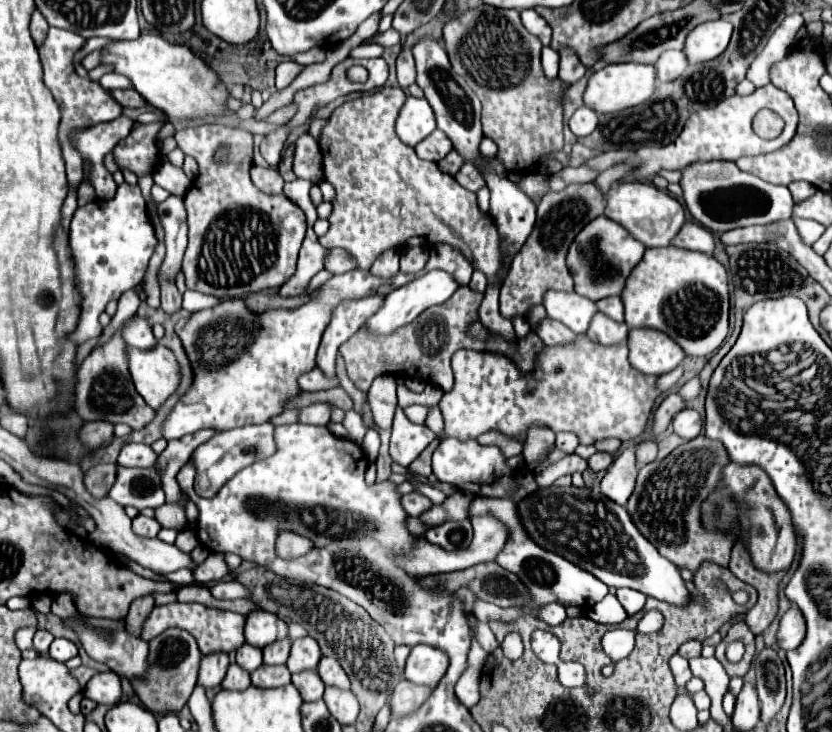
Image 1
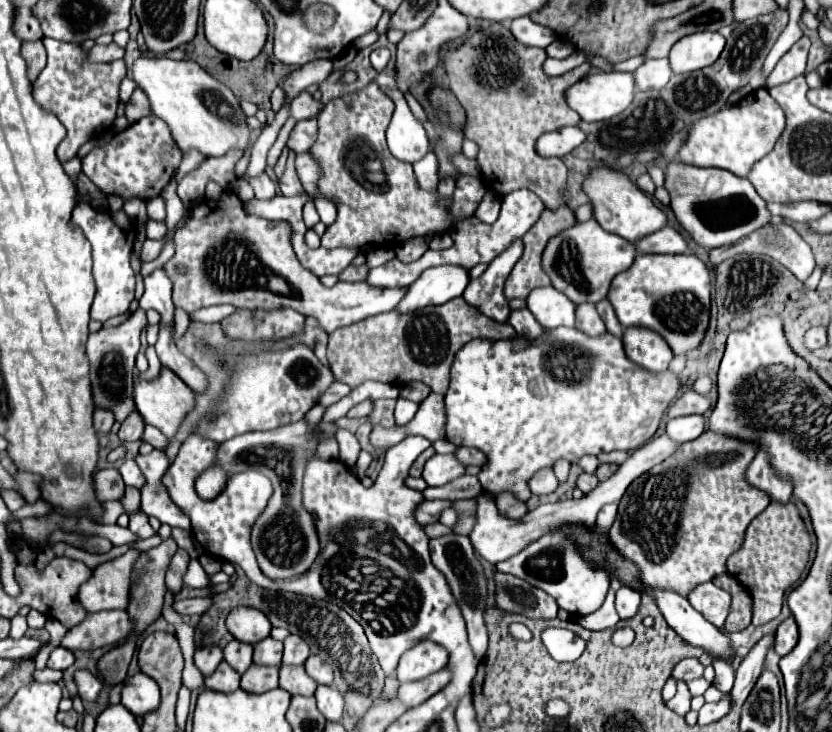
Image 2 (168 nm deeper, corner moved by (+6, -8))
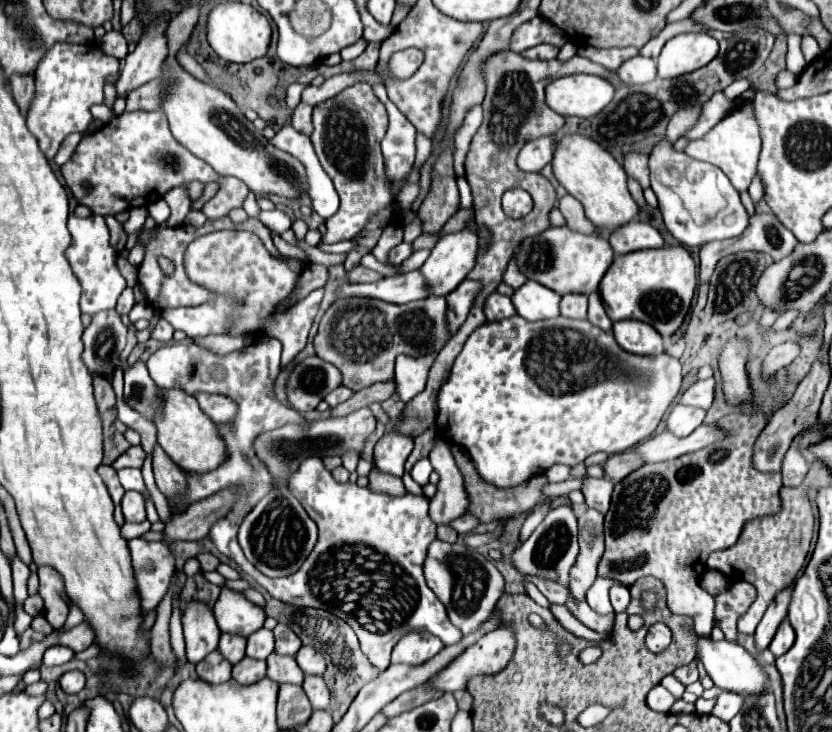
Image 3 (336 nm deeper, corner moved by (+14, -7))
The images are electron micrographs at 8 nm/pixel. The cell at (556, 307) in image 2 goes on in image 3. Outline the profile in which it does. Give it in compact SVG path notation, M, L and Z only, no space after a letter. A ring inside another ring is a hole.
M528 280L520 288L514 290L512 294L512 304L516 308L516 314L522 318L534 322L534 320L546 320L546 318L556 318L560 314L558 304L560 304L560 294L554 290Z

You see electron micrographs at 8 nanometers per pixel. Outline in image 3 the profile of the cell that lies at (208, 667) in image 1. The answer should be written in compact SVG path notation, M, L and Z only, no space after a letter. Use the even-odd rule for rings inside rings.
M190 600L182 612L182 626L184 626L188 662L198 664L218 648L220 628L208 604Z

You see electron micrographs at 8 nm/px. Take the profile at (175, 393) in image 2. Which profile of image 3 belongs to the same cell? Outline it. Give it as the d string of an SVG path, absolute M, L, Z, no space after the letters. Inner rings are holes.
M166 390L164 392L164 416L156 420L158 428L158 444L180 464L180 468L188 472L212 472L216 470L226 454L226 444L218 432L218 426L204 416L194 396L188 396L182 390Z

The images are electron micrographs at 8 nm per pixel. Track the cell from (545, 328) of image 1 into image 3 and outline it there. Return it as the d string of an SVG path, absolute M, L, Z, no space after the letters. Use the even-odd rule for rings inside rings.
M492 292L486 302L484 302L484 314L486 314L486 320L492 322L492 320L502 320L502 318L510 318L516 314L512 302L508 296L502 296L498 292Z

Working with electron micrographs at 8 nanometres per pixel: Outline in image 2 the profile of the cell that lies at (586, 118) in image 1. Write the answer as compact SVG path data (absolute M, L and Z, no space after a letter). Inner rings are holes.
M578 125L562 127L558 131L552 131L540 137L536 143L536 151L542 157L564 157L584 141L586 141L586 133Z

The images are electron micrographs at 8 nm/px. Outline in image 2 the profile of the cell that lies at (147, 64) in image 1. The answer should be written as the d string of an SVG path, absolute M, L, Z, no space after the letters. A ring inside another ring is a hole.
M138 57L132 65L132 81L148 99L152 113L168 123L180 149L198 149L206 157L220 157L232 147L246 149L250 129L234 93L208 75L194 61L174 61L168 57Z

